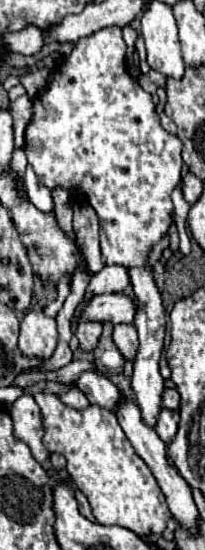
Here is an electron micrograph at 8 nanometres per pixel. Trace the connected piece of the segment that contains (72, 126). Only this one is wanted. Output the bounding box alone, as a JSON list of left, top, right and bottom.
[24,26,182,428]

